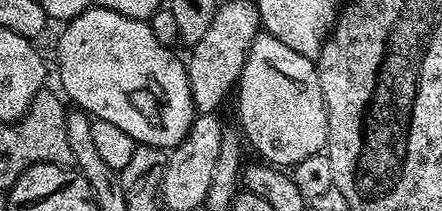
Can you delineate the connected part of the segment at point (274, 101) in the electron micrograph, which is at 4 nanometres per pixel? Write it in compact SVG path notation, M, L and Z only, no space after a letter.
M258 34L255 42L251 42L251 50L241 71L241 79L237 82L237 116L239 128L244 139L258 152L262 161L274 166L292 166L303 162L303 158L311 158L317 152L325 152L329 143L329 123L323 90L319 86L317 66L303 54L291 50L291 46L283 46L279 38L268 34Z

